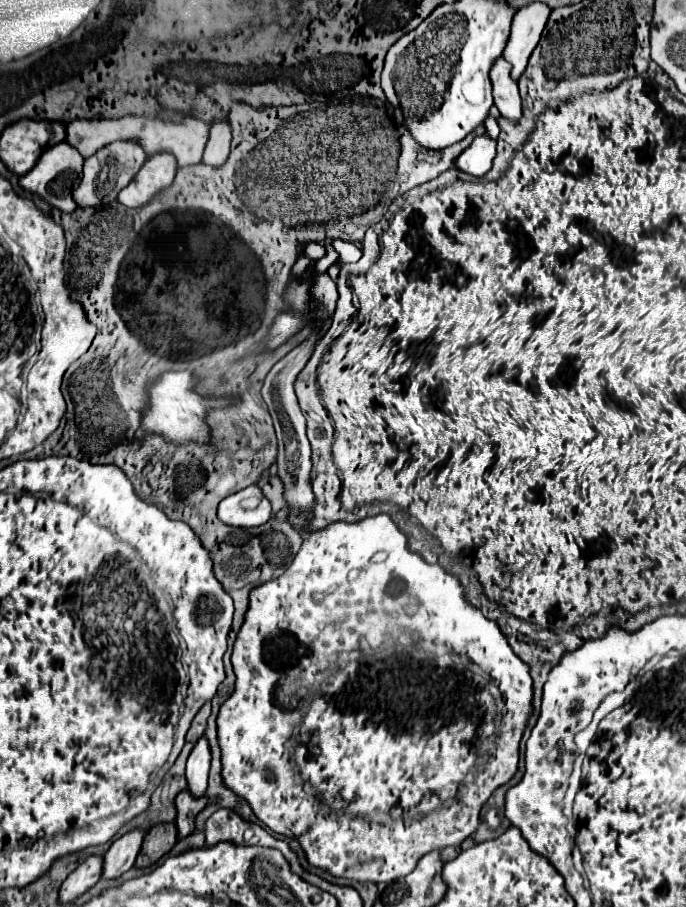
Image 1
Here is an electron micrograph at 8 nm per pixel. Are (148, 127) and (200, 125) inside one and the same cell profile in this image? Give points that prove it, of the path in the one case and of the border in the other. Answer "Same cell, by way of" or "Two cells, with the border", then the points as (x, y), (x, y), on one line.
Same cell, by way of (174, 132)

